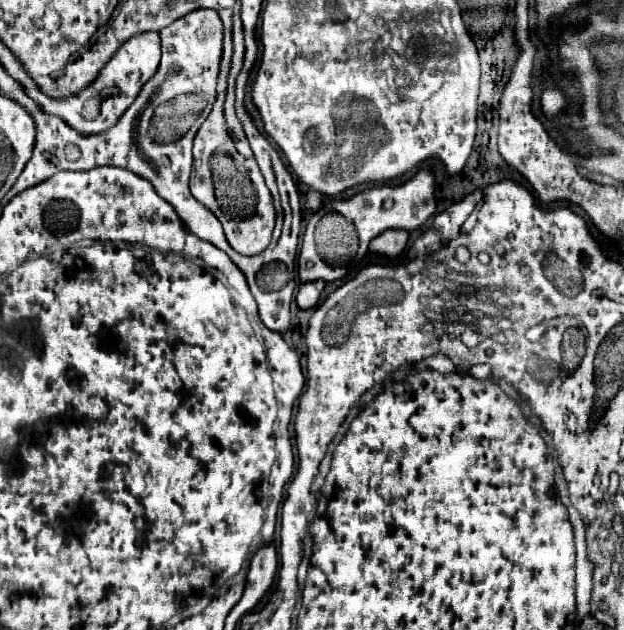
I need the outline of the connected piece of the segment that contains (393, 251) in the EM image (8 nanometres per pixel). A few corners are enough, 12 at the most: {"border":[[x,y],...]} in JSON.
{"border":[[388,230],[370,242],[372,254],[402,254],[408,232]]}

